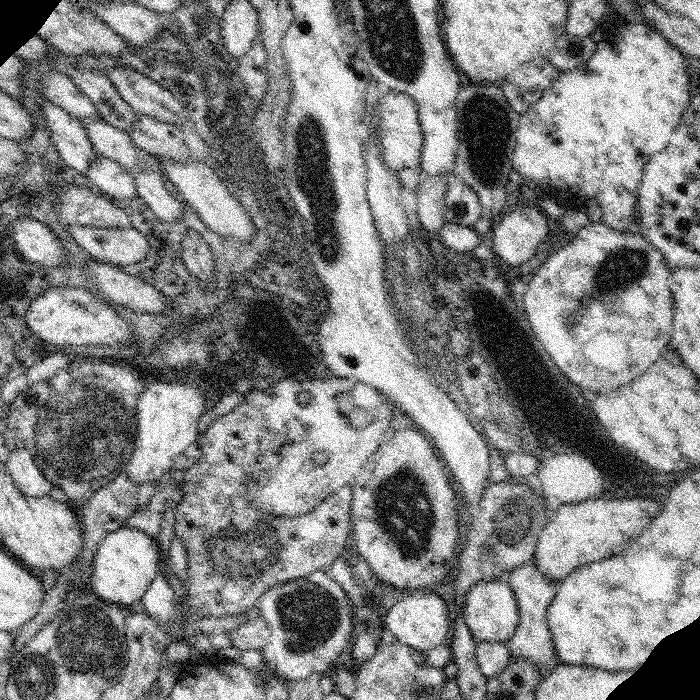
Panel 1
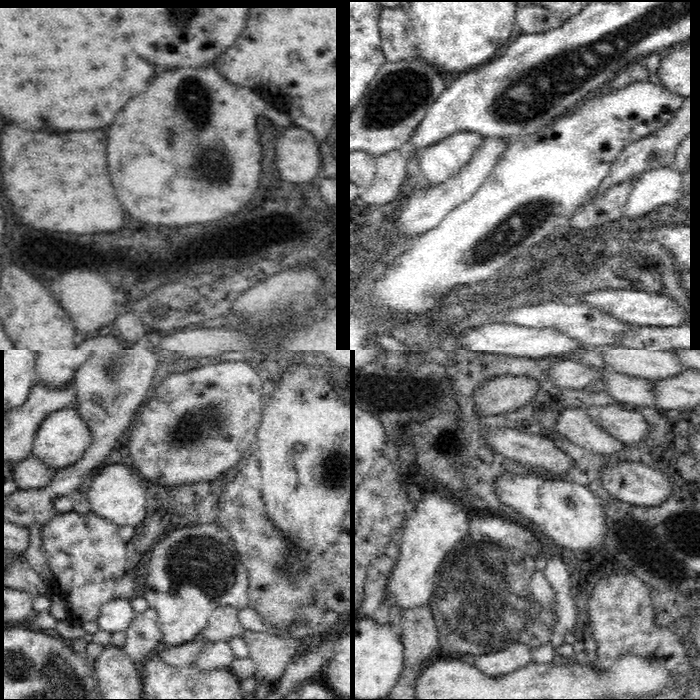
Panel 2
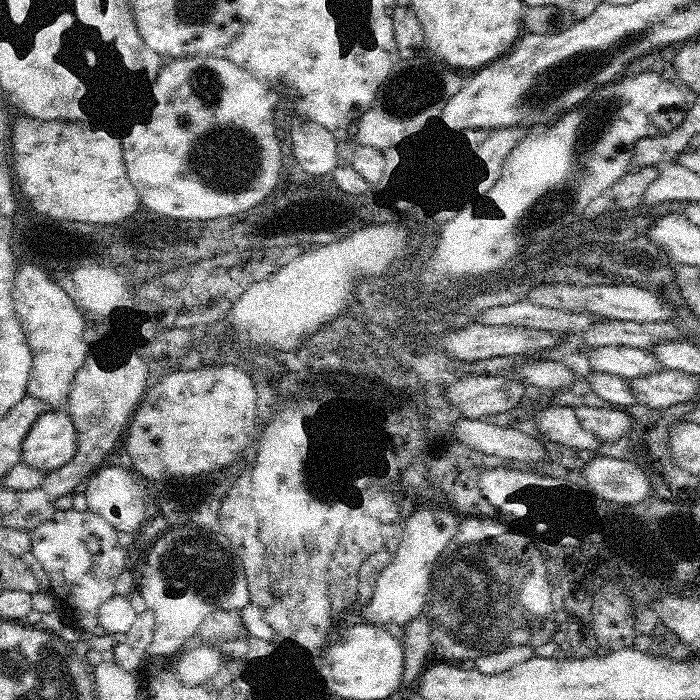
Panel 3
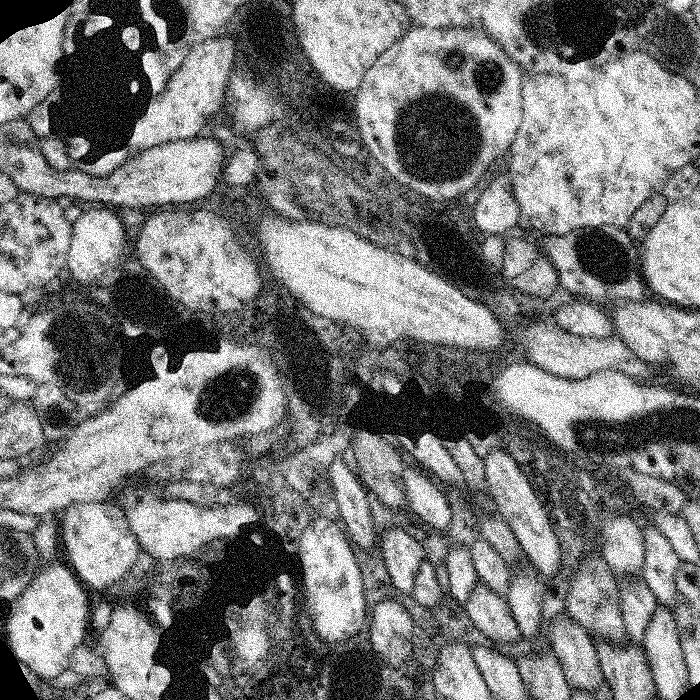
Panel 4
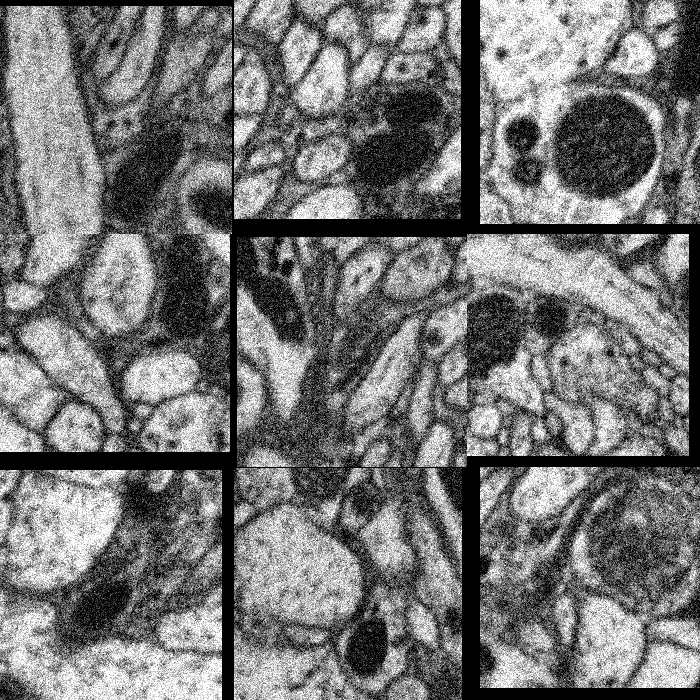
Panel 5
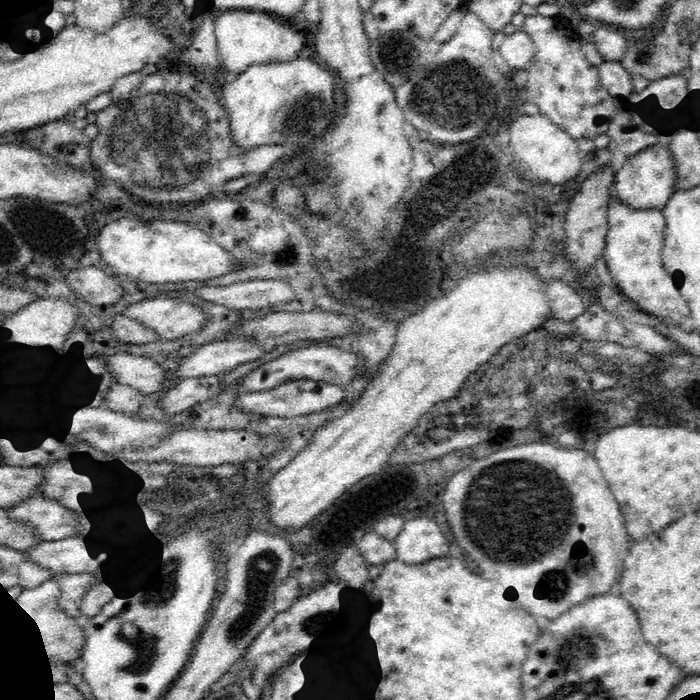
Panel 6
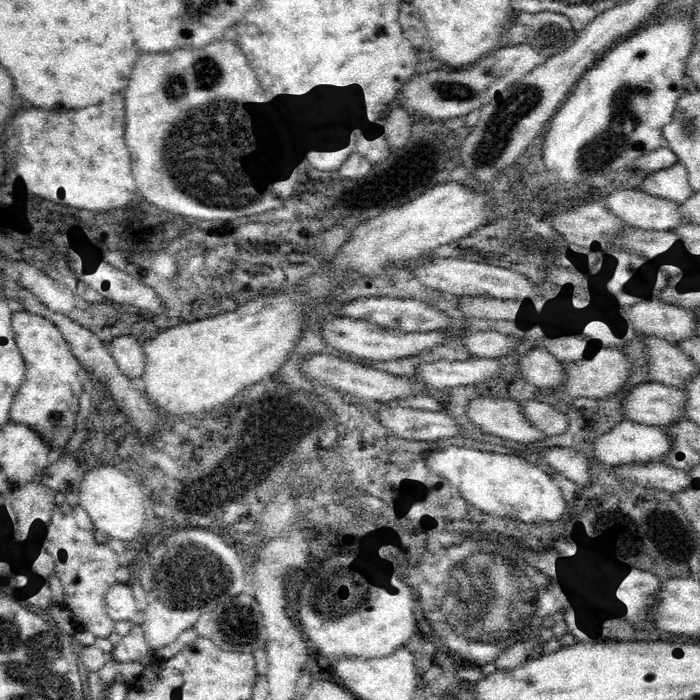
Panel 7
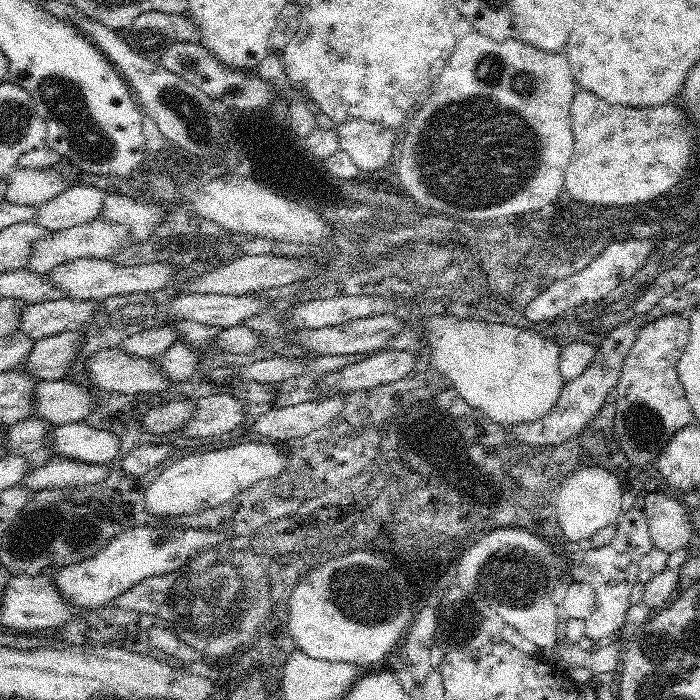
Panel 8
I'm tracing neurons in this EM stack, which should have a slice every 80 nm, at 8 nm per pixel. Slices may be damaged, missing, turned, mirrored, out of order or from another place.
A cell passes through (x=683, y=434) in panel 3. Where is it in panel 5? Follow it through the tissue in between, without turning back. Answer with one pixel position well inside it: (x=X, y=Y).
(x=324, y=88)

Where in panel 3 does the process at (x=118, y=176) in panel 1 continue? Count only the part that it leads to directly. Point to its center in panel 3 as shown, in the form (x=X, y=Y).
(x=613, y=389)

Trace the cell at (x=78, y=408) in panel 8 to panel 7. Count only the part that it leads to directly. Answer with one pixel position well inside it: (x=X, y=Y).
(x=649, y=403)

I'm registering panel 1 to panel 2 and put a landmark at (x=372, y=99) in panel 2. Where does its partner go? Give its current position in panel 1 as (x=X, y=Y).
(x=501, y=145)

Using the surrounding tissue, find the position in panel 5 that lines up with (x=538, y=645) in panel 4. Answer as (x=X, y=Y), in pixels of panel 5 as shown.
(x=260, y=19)

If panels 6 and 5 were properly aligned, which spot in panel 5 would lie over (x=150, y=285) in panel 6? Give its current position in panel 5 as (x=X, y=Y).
(x=281, y=212)

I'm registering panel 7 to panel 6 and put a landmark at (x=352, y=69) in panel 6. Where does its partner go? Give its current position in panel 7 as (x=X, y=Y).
(x=285, y=623)

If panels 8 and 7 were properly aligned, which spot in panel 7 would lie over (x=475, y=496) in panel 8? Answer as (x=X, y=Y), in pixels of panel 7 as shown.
(x=224, y=496)

